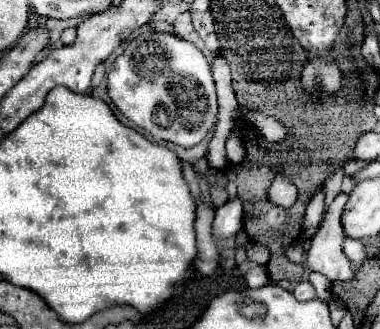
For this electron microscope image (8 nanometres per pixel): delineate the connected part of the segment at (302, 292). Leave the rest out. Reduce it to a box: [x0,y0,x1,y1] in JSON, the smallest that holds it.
[295,281,317,301]

